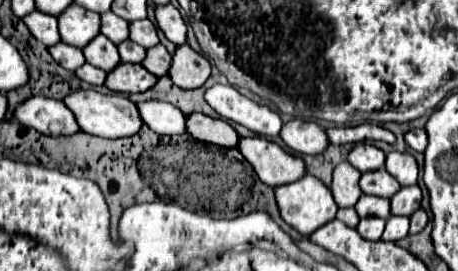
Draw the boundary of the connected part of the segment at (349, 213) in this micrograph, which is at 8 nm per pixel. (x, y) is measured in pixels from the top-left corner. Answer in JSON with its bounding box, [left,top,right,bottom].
[337,208,359,228]

